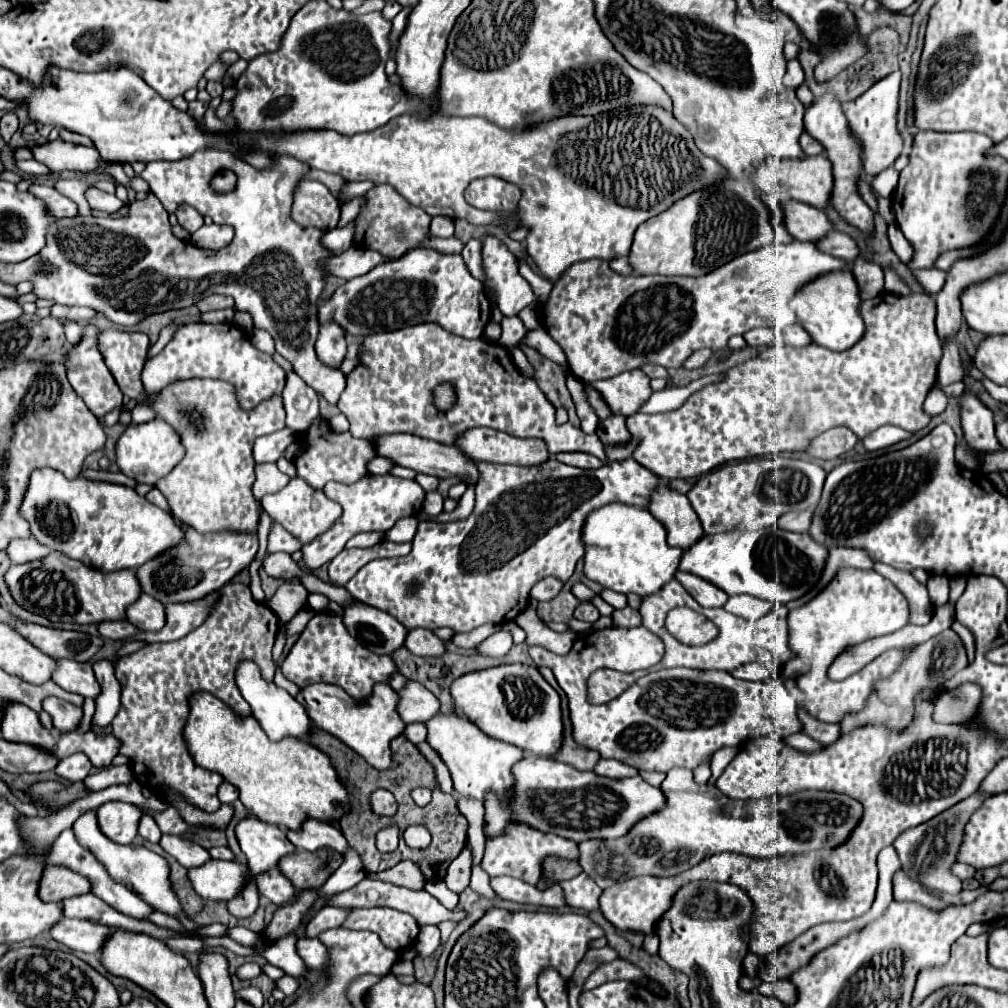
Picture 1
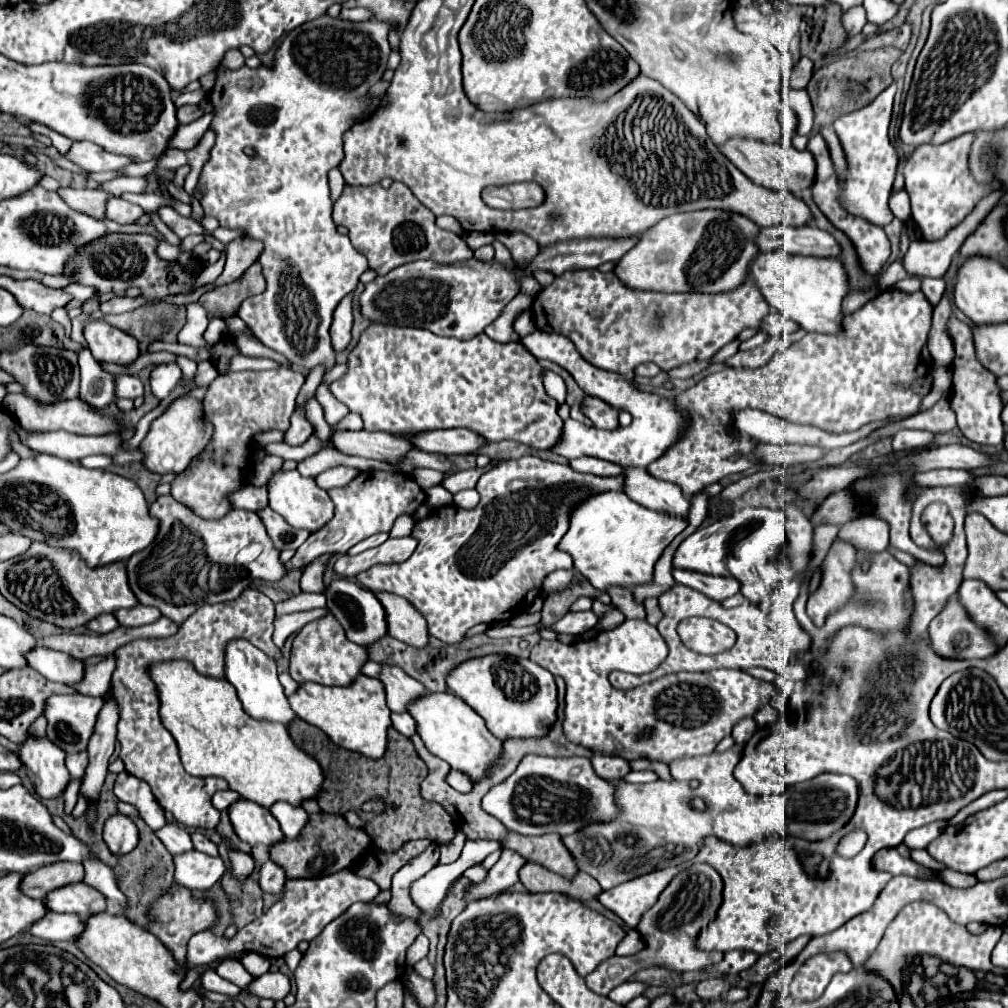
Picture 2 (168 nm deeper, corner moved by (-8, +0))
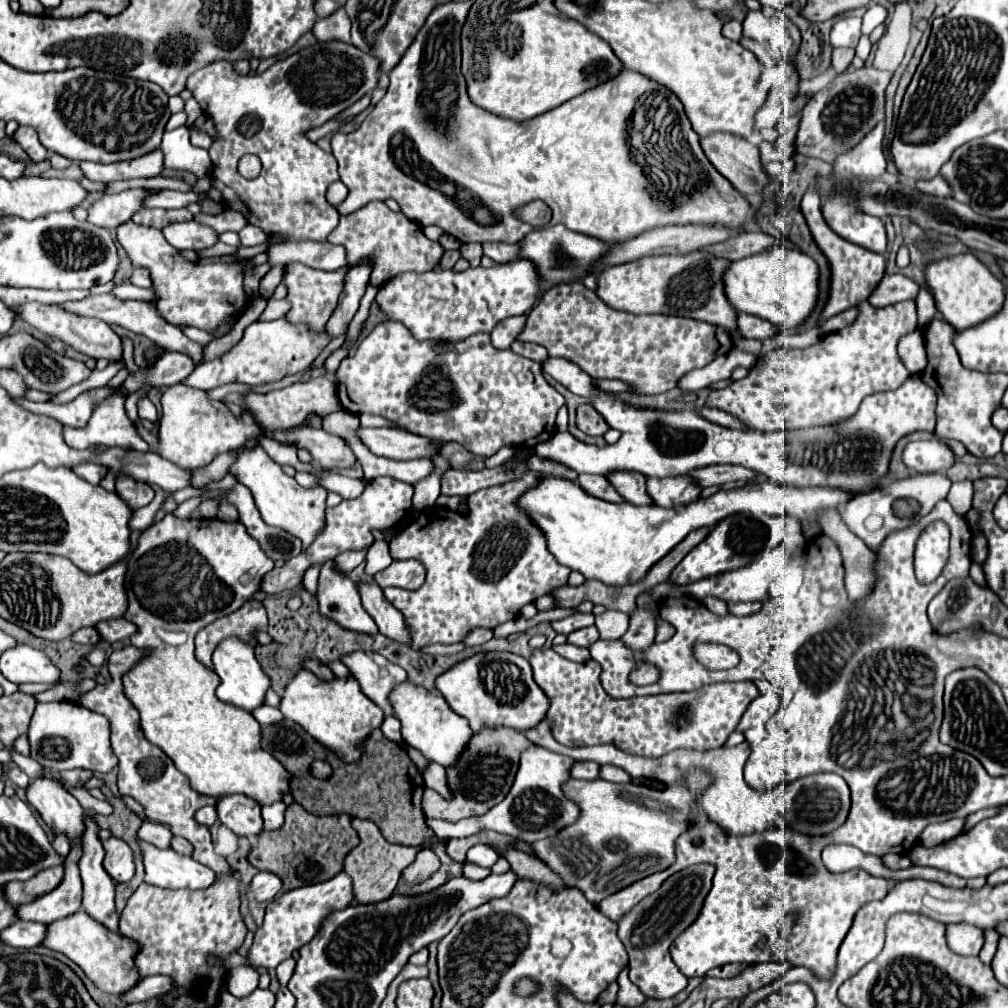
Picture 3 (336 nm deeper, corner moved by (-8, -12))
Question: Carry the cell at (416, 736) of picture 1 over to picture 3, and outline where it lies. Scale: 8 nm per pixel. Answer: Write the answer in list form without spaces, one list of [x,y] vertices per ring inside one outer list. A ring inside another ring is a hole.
[[[385,717],[383,725],[381,725],[381,731],[385,733],[385,737],[387,737],[389,741],[403,743],[403,737],[401,737],[401,725],[399,725],[399,719],[397,719],[397,717]]]

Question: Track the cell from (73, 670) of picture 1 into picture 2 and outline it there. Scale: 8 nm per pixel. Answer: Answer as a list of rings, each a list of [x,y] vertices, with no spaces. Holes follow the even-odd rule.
[[[43,645],[33,647],[29,653],[25,653],[27,665],[37,669],[43,677],[57,681],[57,683],[77,683],[83,677],[83,663],[67,653],[47,649]]]

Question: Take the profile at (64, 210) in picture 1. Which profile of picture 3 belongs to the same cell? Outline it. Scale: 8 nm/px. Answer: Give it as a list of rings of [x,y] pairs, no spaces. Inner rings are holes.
[[[129,189],[117,195],[105,195],[87,209],[87,219],[97,227],[115,229],[117,225],[129,221],[131,215],[141,209],[141,201],[145,199],[145,195],[147,191],[143,189]]]

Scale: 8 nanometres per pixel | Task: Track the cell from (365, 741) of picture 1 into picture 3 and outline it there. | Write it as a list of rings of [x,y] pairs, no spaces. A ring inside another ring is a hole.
[[[301,669],[287,685],[279,709],[287,719],[307,729],[311,737],[327,745],[327,749],[339,753],[343,761],[357,761],[365,753],[363,743],[371,735],[371,729],[379,729],[383,723],[383,711],[359,689],[355,679],[333,679],[323,683],[307,669]]]

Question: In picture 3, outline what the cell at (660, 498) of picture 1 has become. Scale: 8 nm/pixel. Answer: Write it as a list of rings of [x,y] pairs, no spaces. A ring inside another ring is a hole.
[[[619,471],[619,473],[607,475],[607,479],[611,481],[615,491],[627,503],[633,503],[633,505],[653,505],[651,497],[647,493],[647,487],[645,487],[645,475],[633,473],[633,471]]]

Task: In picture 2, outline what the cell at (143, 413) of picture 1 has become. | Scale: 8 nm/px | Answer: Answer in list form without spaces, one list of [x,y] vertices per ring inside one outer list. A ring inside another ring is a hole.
[[[177,363],[159,365],[151,373],[151,389],[157,399],[165,399],[181,381],[181,369]]]

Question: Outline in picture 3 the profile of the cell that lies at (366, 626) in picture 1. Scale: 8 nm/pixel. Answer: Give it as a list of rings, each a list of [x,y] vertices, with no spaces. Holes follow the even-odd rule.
[[[333,561],[321,567],[319,589],[317,589],[319,613],[331,617],[343,629],[355,633],[379,633],[373,617],[363,609],[359,591],[351,579],[333,569]]]

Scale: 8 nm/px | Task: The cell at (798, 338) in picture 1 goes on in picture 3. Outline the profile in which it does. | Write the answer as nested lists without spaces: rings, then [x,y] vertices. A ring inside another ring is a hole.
[[[739,313],[737,317],[737,325],[743,337],[747,339],[771,339],[773,335],[777,335],[777,327],[771,325],[769,321],[763,321],[761,317],[755,315],[747,315],[747,313]]]

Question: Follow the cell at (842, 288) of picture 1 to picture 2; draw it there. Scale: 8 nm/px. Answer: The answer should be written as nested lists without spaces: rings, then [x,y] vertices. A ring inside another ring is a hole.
[[[785,249],[759,253],[747,269],[747,279],[757,285],[765,301],[805,331],[837,333],[841,329],[841,301],[847,295],[847,275],[837,257],[793,255]]]

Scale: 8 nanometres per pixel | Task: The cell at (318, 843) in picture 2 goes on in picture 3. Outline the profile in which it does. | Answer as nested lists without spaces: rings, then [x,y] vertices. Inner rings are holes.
[[[293,803],[287,807],[285,825],[279,831],[263,831],[257,839],[257,847],[249,853],[249,863],[259,871],[275,873],[283,879],[283,887],[297,889],[303,885],[323,883],[343,871],[343,861],[351,849],[359,845],[359,837],[351,827],[349,815],[315,817],[303,807]]]

